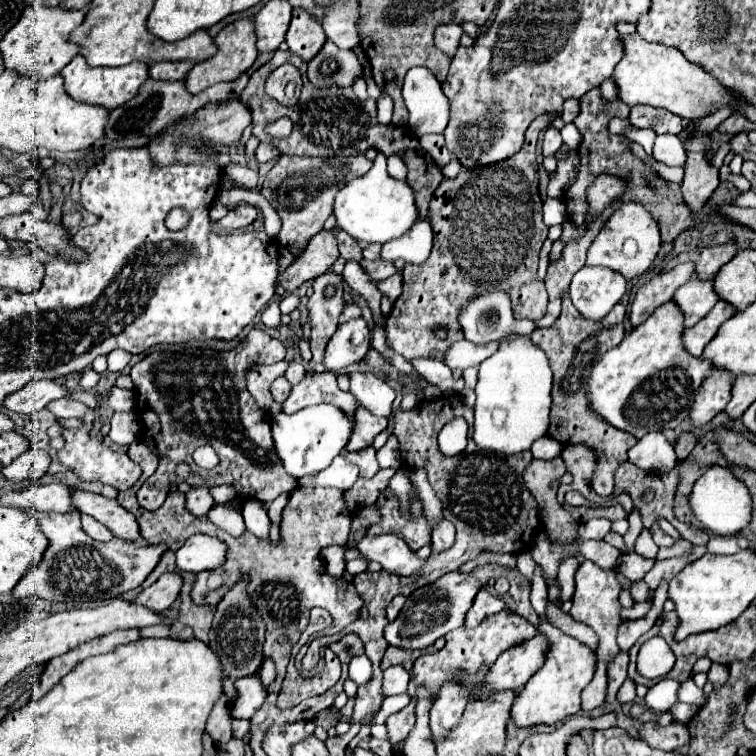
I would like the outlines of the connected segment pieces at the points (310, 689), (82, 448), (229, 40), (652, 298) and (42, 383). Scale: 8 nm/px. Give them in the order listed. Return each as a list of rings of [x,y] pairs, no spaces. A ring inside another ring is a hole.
[[[326,648],[324,658],[326,658],[324,672],[320,672],[312,678],[300,676],[300,672],[290,662],[288,674],[282,682],[282,690],[280,690],[278,702],[276,702],[280,708],[292,708],[292,706],[300,704],[302,700],[306,700],[310,696],[324,694],[328,688],[332,688],[338,682],[338,678],[340,678],[340,660],[336,658],[336,654],[330,648]]]
[[[76,390],[76,392],[70,394],[70,398],[88,404],[88,406],[90,406],[90,412],[82,418],[82,420],[84,420],[84,426],[82,426],[82,428],[72,428],[72,430],[64,430],[64,432],[62,432],[62,436],[64,436],[64,440],[66,440],[66,446],[58,452],[60,462],[62,462],[64,466],[68,466],[70,470],[74,470],[82,480],[110,484],[110,486],[114,486],[116,490],[128,490],[128,488],[130,488],[132,484],[136,484],[136,480],[140,478],[140,474],[142,474],[140,466],[138,466],[136,462],[132,462],[132,460],[128,458],[128,454],[124,454],[124,452],[114,452],[114,450],[110,450],[108,446],[104,446],[102,442],[98,442],[96,438],[90,438],[90,434],[88,434],[90,428],[92,428],[92,422],[94,422],[94,418],[96,418],[96,416],[94,416],[94,408],[96,408],[96,404],[98,404],[96,396],[90,394],[90,392],[86,392],[86,390]]]
[[[254,16],[234,20],[232,24],[224,26],[214,40],[218,44],[218,52],[212,58],[208,58],[208,60],[198,62],[192,68],[192,72],[188,74],[188,78],[186,78],[186,88],[192,90],[192,94],[198,94],[198,92],[202,92],[208,86],[214,86],[218,82],[226,82],[226,80],[238,78],[242,72],[246,72],[254,64],[254,60],[258,56],[256,34],[254,34]]]
[[[692,262],[678,264],[676,268],[656,274],[652,280],[648,280],[634,298],[634,304],[630,308],[630,322],[632,326],[642,324],[658,306],[668,302],[672,294],[690,278],[694,276],[694,266]]]
[[[34,380],[28,386],[24,386],[22,390],[8,394],[4,398],[4,406],[12,412],[20,412],[20,414],[34,414],[38,410],[42,410],[48,402],[66,396],[66,388],[60,382],[54,380]]]

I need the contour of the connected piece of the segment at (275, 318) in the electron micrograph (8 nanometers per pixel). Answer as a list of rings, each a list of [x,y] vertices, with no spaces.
[[[280,300],[269,304],[262,312],[261,321],[266,327],[277,327],[277,323],[280,323],[281,311],[279,303]]]

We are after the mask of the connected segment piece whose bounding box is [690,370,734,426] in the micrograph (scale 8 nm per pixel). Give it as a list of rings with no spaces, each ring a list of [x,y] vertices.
[[[712,370],[710,376],[702,382],[698,394],[696,394],[696,402],[690,410],[692,422],[696,426],[702,426],[706,422],[710,422],[718,412],[724,410],[730,392],[732,392],[732,376],[726,372],[716,372]]]

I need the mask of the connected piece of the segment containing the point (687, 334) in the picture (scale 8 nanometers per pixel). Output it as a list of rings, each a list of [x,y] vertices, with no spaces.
[[[720,302],[692,328],[684,330],[684,346],[692,356],[700,356],[702,350],[706,348],[706,344],[716,336],[718,328],[734,314],[736,310],[732,310],[732,306],[728,306],[728,302]]]

